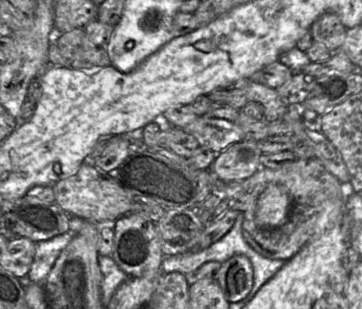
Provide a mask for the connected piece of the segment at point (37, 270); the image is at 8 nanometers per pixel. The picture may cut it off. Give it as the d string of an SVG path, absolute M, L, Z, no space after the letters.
M68 231L49 240L36 243L34 260L27 274L32 283L44 285L57 258L73 239L74 235L75 233Z

